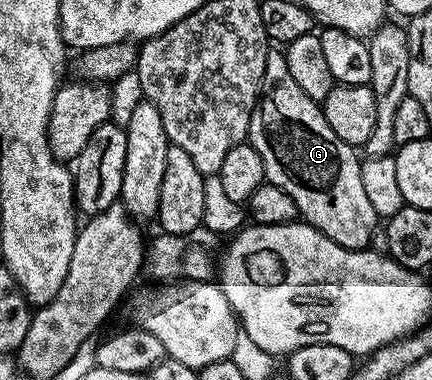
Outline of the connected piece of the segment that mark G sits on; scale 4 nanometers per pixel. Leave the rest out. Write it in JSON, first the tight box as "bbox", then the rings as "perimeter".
{"bbox":[248,51,380,248],"perimeter":[[[267,51],[262,90],[250,119],[248,142],[260,154],[260,162],[264,162],[266,180],[291,196],[305,223],[345,248],[371,247],[380,218],[372,210],[360,179],[362,160],[351,145],[336,138],[328,118],[324,118],[321,103],[300,90],[288,71],[285,51]]]}

